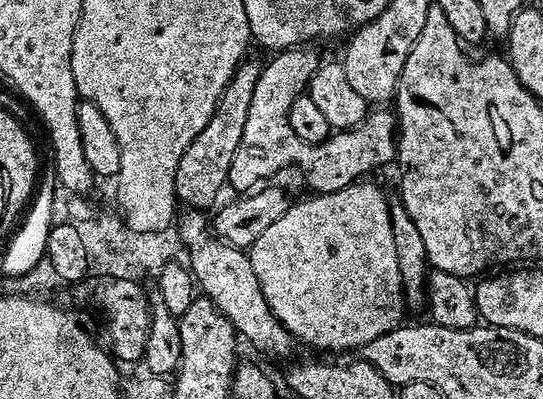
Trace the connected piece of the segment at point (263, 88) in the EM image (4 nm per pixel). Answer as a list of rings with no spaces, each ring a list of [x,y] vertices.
[[[310,46],[288,48],[271,55],[274,57],[262,64],[256,90],[252,90],[252,106],[248,106],[248,122],[244,122],[244,134],[240,146],[236,146],[236,158],[232,158],[228,181],[231,189],[254,190],[269,181],[269,176],[285,168],[299,168],[307,186],[314,188],[310,190],[318,194],[335,192],[369,177],[366,176],[369,172],[385,164],[395,163],[400,125],[393,111],[371,111],[359,127],[335,131],[317,142],[304,140],[296,130],[292,130],[292,102],[307,91],[314,69],[320,63],[320,57],[312,49]]]

